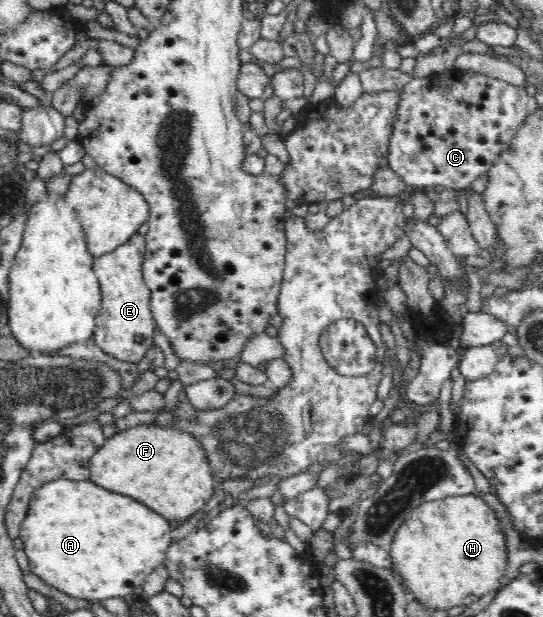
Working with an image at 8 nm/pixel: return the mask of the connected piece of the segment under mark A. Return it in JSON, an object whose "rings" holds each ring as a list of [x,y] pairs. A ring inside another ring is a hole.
{"rings":[[[55,479],[31,493],[29,509],[22,524],[20,538],[28,556],[31,572],[44,583],[80,599],[108,599],[132,594],[134,587],[142,587],[146,577],[165,563],[172,544],[172,527],[162,515],[145,507],[127,495],[108,491],[91,479],[70,481]]]}

